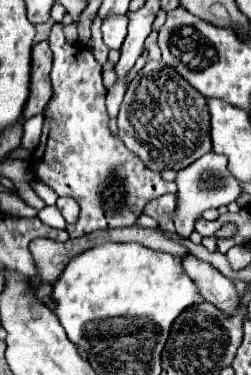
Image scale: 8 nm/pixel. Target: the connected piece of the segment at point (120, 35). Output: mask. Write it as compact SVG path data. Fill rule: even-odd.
M127 16L105 18L103 26L101 26L101 32L103 32L103 42L109 48L119 50L123 40L125 40L125 34L127 34Z

